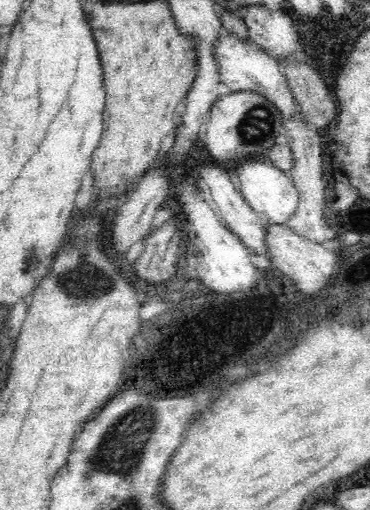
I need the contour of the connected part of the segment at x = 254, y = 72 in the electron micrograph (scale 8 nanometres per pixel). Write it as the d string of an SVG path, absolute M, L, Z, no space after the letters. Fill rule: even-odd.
M222 26L211 45L211 53L220 81L228 85L231 91L252 88L266 94L268 98L276 100L278 108L283 110L284 118L297 110L297 106L294 104L296 101L289 90L280 64L264 46L260 46L254 40L248 41L248 37L240 37L238 33Z

